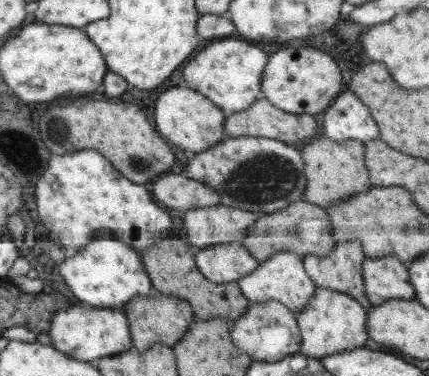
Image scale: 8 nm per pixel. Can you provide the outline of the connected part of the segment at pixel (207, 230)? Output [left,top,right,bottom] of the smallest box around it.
[183,203,256,251]

